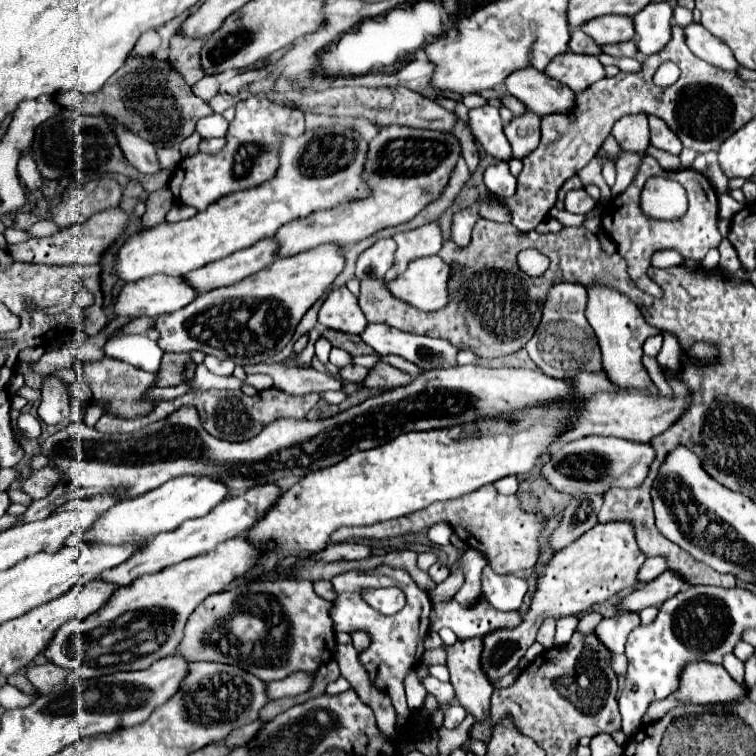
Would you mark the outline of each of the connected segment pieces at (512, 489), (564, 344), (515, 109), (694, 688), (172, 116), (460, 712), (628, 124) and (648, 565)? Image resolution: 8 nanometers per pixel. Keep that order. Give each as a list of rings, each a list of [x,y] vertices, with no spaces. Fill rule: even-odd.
[[[505,476],[505,478],[495,482],[495,488],[501,494],[515,494],[517,492],[517,478],[515,476]]]
[[[555,284],[549,290],[541,324],[535,336],[527,342],[527,352],[531,360],[551,378],[569,378],[579,372],[601,372],[601,350],[593,328],[585,318],[587,290],[581,284]]]
[[[503,96],[503,98],[501,98],[501,102],[503,102],[503,104],[505,104],[505,106],[507,106],[507,108],[509,108],[509,110],[515,114],[515,116],[517,116],[517,114],[521,116],[521,114],[529,112],[529,110],[527,110],[527,108],[521,104],[521,100],[517,100],[515,96]]]
[[[697,662],[697,664],[689,664],[685,666],[685,670],[681,672],[681,686],[677,692],[673,692],[669,698],[665,700],[657,700],[649,706],[647,714],[643,716],[643,724],[649,724],[649,722],[655,722],[659,720],[661,716],[665,716],[665,712],[669,712],[671,708],[675,708],[675,702],[679,704],[701,704],[701,706],[707,706],[707,704],[737,704],[741,700],[747,698],[747,690],[737,684],[723,666],[715,666],[715,664],[707,664],[707,662]]]
[[[151,56],[147,58],[127,58],[125,64],[105,82],[105,86],[91,96],[67,92],[61,96],[61,104],[71,102],[79,112],[99,114],[107,112],[115,120],[119,120],[125,128],[135,132],[137,136],[149,140],[157,148],[171,148],[185,140],[191,132],[195,132],[195,122],[213,114],[213,110],[197,96],[193,96],[191,88],[183,82],[183,78],[173,72],[169,62],[155,62]]]
[[[453,704],[453,706],[445,712],[445,728],[455,728],[455,726],[459,726],[459,724],[463,722],[465,714],[467,714],[467,712],[465,712],[459,704]]]
[[[633,114],[623,116],[613,126],[613,136],[621,144],[623,150],[629,152],[645,152],[649,146],[649,128],[647,128],[647,116],[645,114]]]
[[[653,556],[653,558],[647,558],[645,564],[639,568],[639,574],[637,574],[637,582],[639,584],[647,584],[649,580],[655,580],[659,574],[667,570],[667,564],[665,564],[665,556]]]

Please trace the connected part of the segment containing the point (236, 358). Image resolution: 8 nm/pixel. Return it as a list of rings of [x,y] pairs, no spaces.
[[[323,244],[319,248],[301,252],[291,258],[279,258],[269,268],[263,268],[261,272],[255,272],[237,284],[203,292],[185,308],[157,316],[155,326],[153,326],[159,332],[157,344],[163,352],[197,352],[199,350],[205,354],[215,354],[219,360],[233,360],[235,364],[267,362],[273,354],[285,348],[285,344],[293,338],[295,326],[299,324],[303,314],[331,286],[335,276],[343,270],[343,264],[345,264],[343,252],[335,244]]]

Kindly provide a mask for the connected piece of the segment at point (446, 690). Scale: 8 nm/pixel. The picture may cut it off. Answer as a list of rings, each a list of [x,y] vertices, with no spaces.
[[[429,675],[423,680],[423,685],[429,694],[433,694],[439,704],[451,704],[455,698],[455,692],[450,682],[442,682]]]

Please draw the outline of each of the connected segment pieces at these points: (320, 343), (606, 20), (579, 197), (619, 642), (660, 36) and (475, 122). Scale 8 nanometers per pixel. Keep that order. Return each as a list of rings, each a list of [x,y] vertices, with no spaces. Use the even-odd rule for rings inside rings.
[[[319,336],[319,340],[315,342],[315,356],[323,364],[329,362],[329,350],[331,350],[331,342],[325,336]]]
[[[599,16],[581,26],[599,46],[633,40],[633,22],[627,16]]]
[[[585,188],[567,192],[567,196],[565,196],[565,210],[567,210],[567,212],[587,214],[593,206],[595,206],[595,200],[585,192]]]
[[[621,612],[611,618],[603,618],[599,626],[595,628],[599,640],[613,652],[623,654],[625,652],[625,640],[629,632],[639,626],[639,614],[637,612]]]
[[[651,2],[635,18],[637,32],[637,50],[641,56],[657,54],[671,40],[671,20],[673,4],[669,2]]]
[[[481,106],[475,110],[469,110],[471,118],[471,132],[475,140],[483,146],[483,150],[493,156],[495,160],[507,162],[511,160],[511,146],[505,142],[505,134],[501,132],[501,116],[495,106]]]

